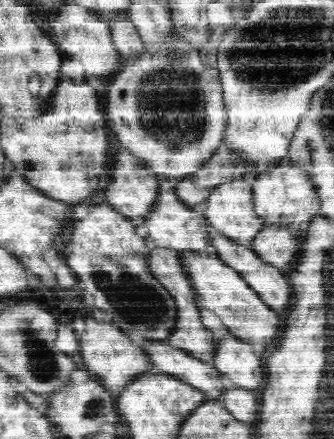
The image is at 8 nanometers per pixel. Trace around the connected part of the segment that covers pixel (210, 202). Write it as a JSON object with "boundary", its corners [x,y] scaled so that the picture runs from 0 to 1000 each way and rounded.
{"boundary":[[[757,412],[671,417],[641,431],[608,469],[620,476],[632,519],[650,535],[737,563],[754,563],[766,540],[799,517],[799,503],[769,485],[763,472]]]}

